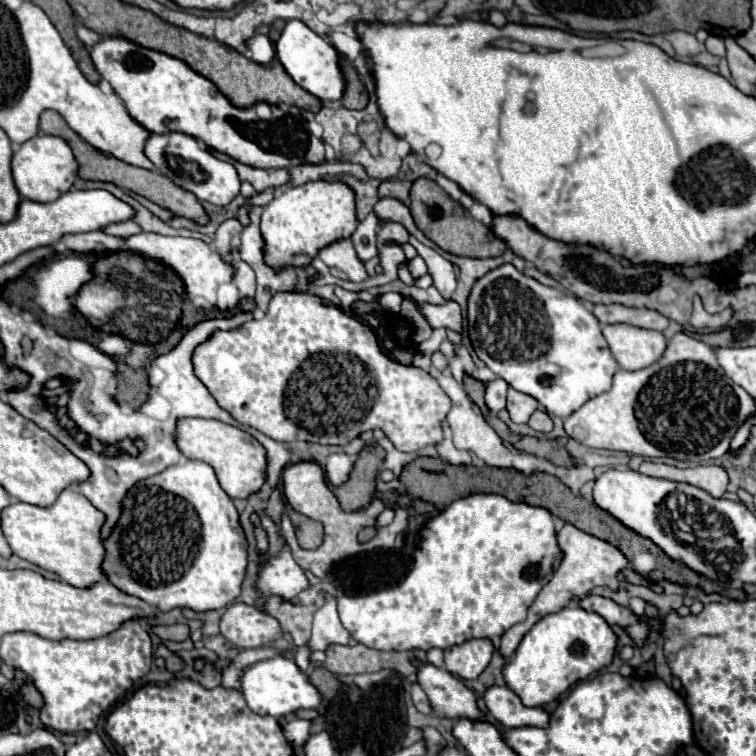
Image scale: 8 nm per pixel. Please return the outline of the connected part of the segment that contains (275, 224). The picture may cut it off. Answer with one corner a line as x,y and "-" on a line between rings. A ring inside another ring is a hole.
308,182
304,186
290,188
262,212
262,238
264,238
264,262
276,272
284,266
310,266
318,252
342,238
350,238
358,226
354,212
354,192
342,182

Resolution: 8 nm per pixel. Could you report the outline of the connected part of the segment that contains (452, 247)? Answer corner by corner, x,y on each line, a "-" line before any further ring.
418,178
410,190
410,212
414,216
416,226
434,240
442,250
456,254
456,256
470,256
470,258
494,258
502,256
506,250
506,242
500,240
488,226
472,218
472,214
448,192
444,192
434,180

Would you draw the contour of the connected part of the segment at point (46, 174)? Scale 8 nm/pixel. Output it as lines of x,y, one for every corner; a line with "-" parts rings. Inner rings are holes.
38,134
14,152
12,176
22,198
28,198
32,202
52,202
52,198
66,194
78,180
78,162
72,154
72,148
62,138

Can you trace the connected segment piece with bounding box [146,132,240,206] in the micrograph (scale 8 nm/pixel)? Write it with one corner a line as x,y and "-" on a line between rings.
170,132
170,134
162,134
162,136
150,134
146,154
148,154
148,158
152,158
156,170
162,176
170,178
184,190
194,192
204,202
228,206
240,194
240,178
238,178
238,172
234,170
234,166
214,158
208,150
202,150
198,146
198,142
188,134
180,134
180,132

